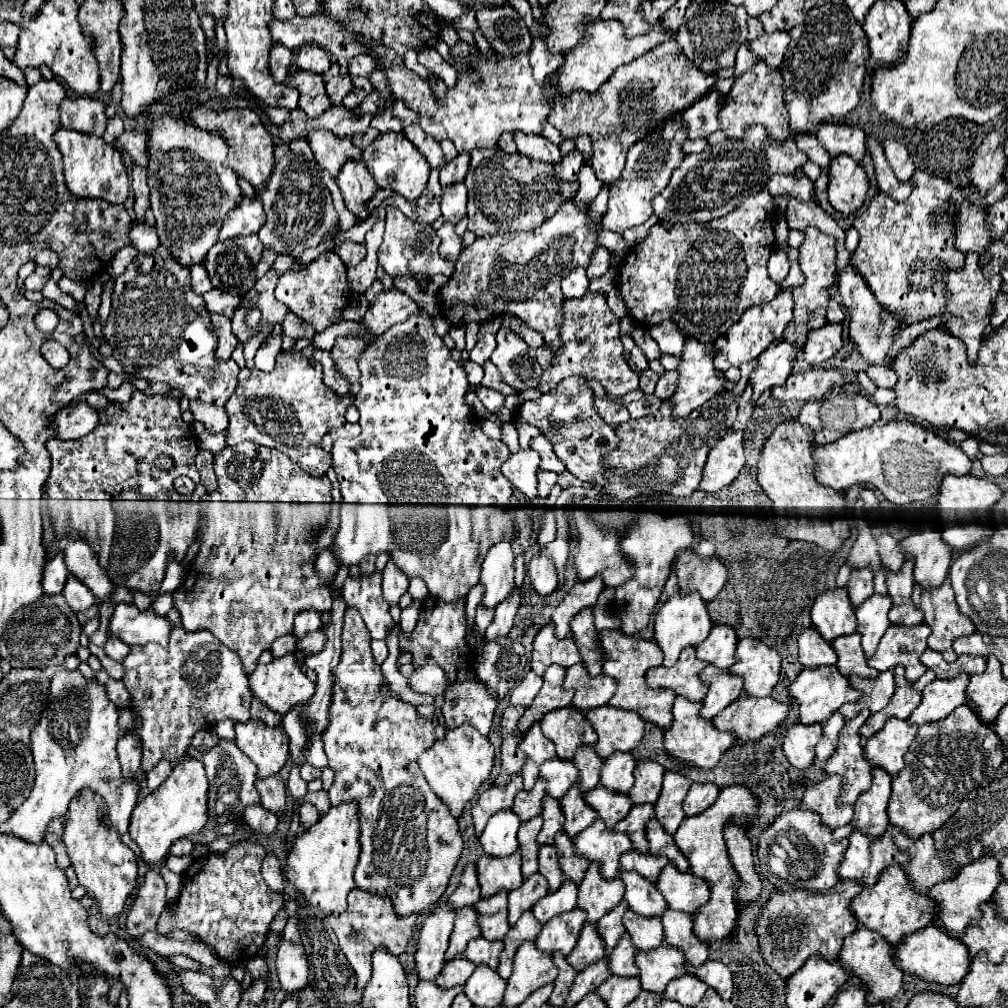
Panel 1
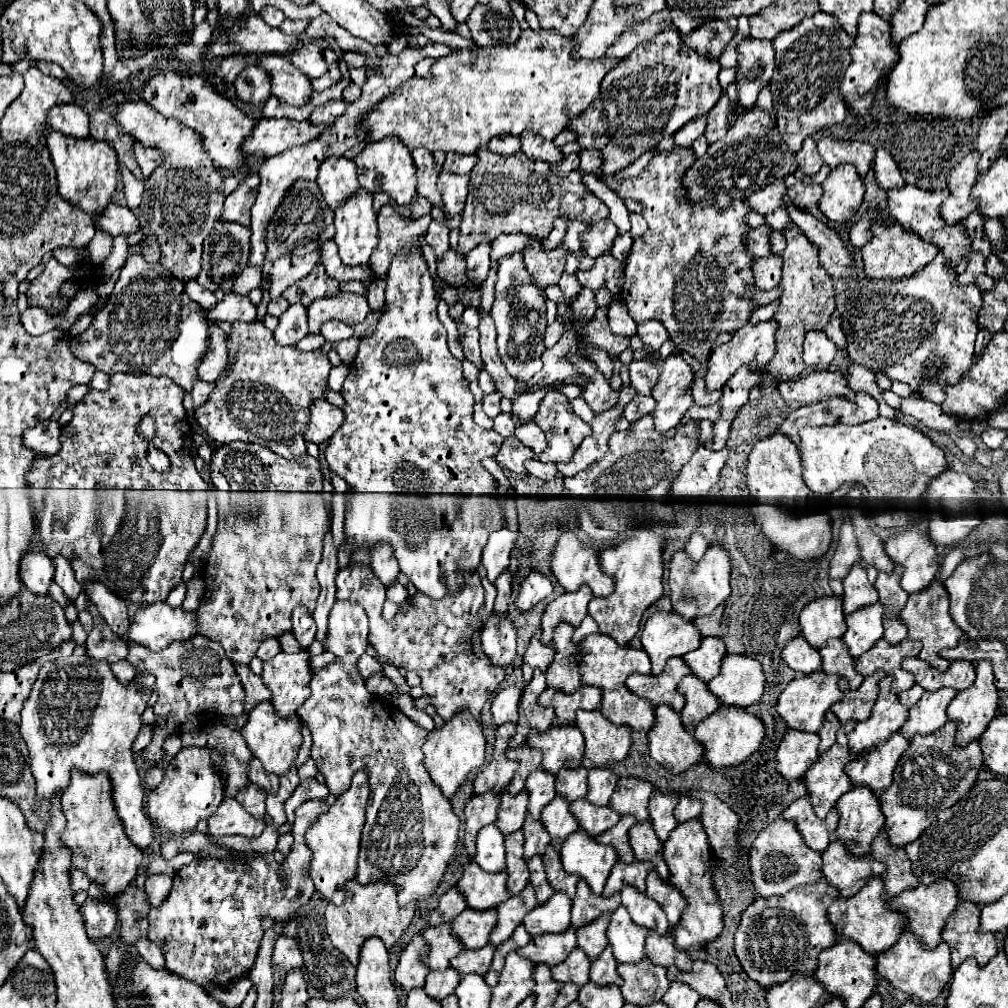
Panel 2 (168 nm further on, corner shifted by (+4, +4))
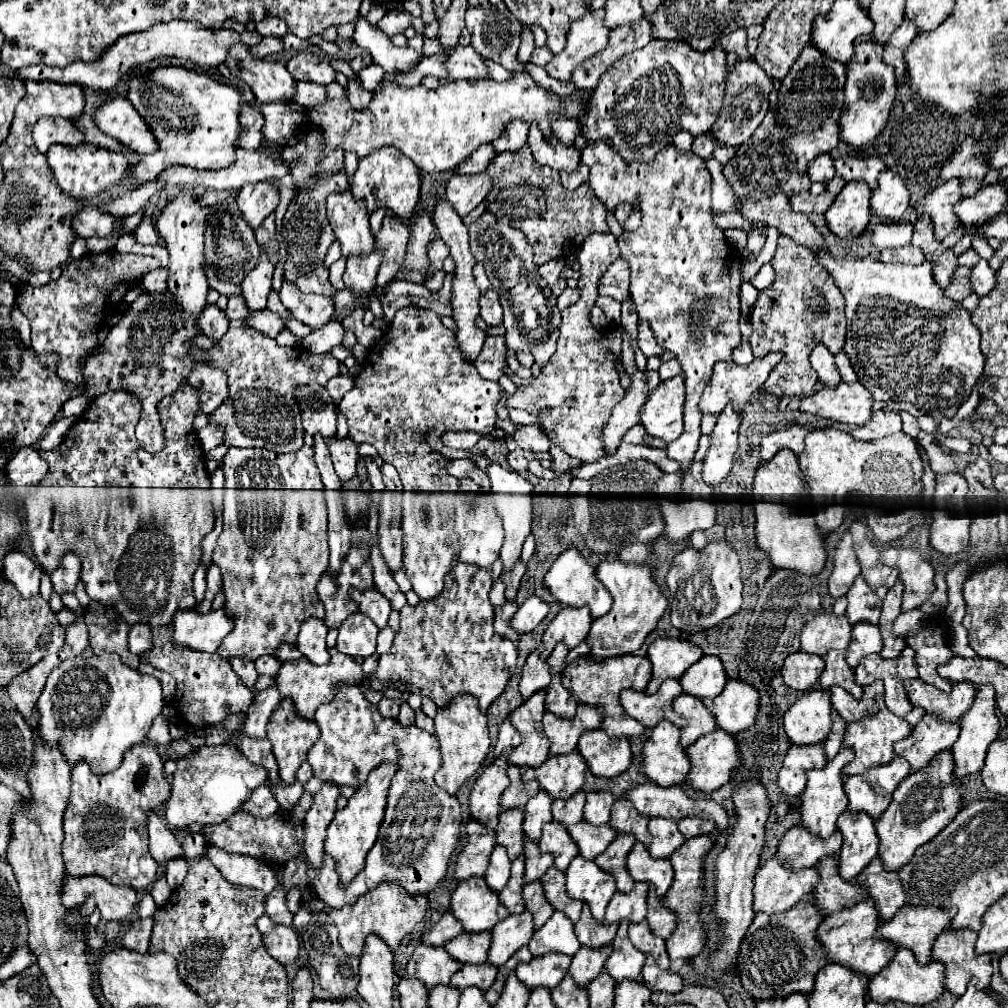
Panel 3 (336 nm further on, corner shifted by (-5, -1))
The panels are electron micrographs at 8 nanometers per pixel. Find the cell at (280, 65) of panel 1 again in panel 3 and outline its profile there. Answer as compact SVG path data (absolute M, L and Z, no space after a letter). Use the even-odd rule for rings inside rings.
M245 104L241 108L241 136L237 140L237 146L241 148L259 148L265 136L261 136L261 124L265 124L265 118L261 116L261 110L255 104Z

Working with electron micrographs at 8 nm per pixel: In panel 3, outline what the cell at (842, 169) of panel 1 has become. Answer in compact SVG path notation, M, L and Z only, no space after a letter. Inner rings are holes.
M847 182L825 212L827 226L843 240L859 236L869 224L871 190L865 182Z

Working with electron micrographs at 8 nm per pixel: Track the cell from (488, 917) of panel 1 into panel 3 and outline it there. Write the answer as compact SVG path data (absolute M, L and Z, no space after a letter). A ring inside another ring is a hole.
M461 932L445 944L445 950L463 964L483 964L491 944L491 932Z

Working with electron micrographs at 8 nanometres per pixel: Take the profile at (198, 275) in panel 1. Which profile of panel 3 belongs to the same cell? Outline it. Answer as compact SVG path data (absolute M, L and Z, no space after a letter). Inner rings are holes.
M207 304L205 312L197 318L197 324L205 336L213 336L215 340L219 340L229 328L229 320L225 320L225 314L217 304Z

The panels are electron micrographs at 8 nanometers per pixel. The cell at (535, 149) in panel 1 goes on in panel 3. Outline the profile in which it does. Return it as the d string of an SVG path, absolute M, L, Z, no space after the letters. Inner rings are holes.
M529 128L529 148L535 156L535 160L543 166L551 166L555 170L565 170L573 172L579 166L579 152L573 146L563 146L563 144L553 144L547 140L539 128Z

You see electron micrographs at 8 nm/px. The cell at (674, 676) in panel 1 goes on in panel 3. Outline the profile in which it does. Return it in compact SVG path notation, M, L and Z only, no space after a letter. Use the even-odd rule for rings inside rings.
M673 678L673 680L665 680L665 684L655 694L623 690L621 692L621 704L623 704L623 708L625 708L625 712L629 716L637 718L647 728L653 728L663 718L667 718L675 726L683 728L685 726L685 718L677 716L673 712L673 702L671 702L679 694L683 694L681 692L681 680Z

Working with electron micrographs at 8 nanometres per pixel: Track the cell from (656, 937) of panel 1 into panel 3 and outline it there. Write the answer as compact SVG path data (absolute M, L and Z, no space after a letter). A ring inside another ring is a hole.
M625 920L619 924L617 936L613 940L613 952L605 962L605 970L615 978L615 982L621 982L625 978L635 980L641 974L641 964L645 964L647 956L645 952L637 952L633 944L629 944L629 934L627 934Z

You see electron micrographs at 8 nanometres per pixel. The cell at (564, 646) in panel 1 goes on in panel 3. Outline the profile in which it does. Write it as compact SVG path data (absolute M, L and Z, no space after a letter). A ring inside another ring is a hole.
M535 650L527 656L527 662L523 666L521 682L519 682L519 692L523 698L529 698L537 690L545 690L549 686L551 672L547 660L541 658L541 650Z

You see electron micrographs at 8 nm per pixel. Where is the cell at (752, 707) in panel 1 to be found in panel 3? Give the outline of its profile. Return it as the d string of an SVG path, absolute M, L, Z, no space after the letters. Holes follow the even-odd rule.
M715 728L691 744L687 756L691 760L687 782L697 790L713 792L741 770L737 740L735 736L721 732L721 728Z

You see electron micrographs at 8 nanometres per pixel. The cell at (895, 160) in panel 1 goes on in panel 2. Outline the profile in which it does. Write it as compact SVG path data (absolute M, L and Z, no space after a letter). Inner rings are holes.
M878 149L876 151L874 177L876 177L876 185L880 189L884 189L884 191L904 187L904 179L900 175L900 169L898 169L896 161L892 159L892 155L886 149Z

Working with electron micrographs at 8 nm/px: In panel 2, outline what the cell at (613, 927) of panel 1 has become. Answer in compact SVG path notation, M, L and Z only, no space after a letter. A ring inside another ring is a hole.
M600 915L596 923L590 923L588 927L580 927L580 931L576 931L576 939L578 939L576 947L582 949L590 961L598 959L598 955L608 945L608 939L606 939L608 923L610 923L610 915Z

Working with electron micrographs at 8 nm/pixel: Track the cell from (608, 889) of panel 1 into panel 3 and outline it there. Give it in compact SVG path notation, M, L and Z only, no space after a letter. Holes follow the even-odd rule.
M583 908L583 914L581 914L579 922L575 924L575 934L583 946L599 948L599 946L613 942L617 928L619 928L617 924L607 926L607 924L593 920L593 916L589 916L589 908Z

